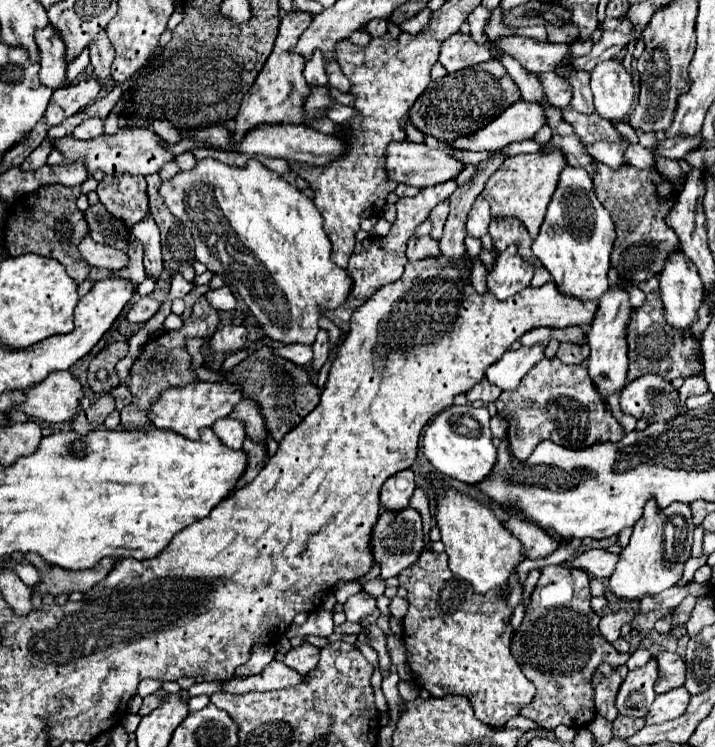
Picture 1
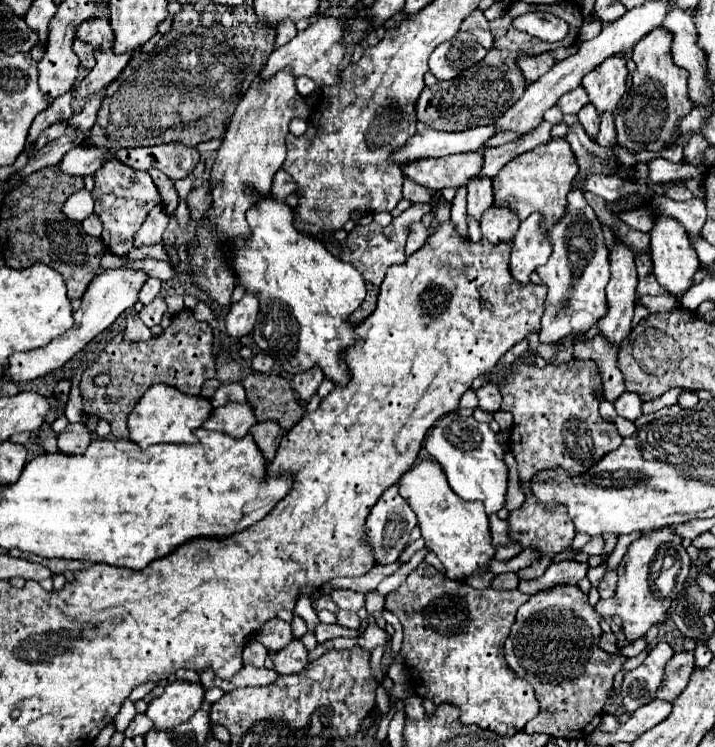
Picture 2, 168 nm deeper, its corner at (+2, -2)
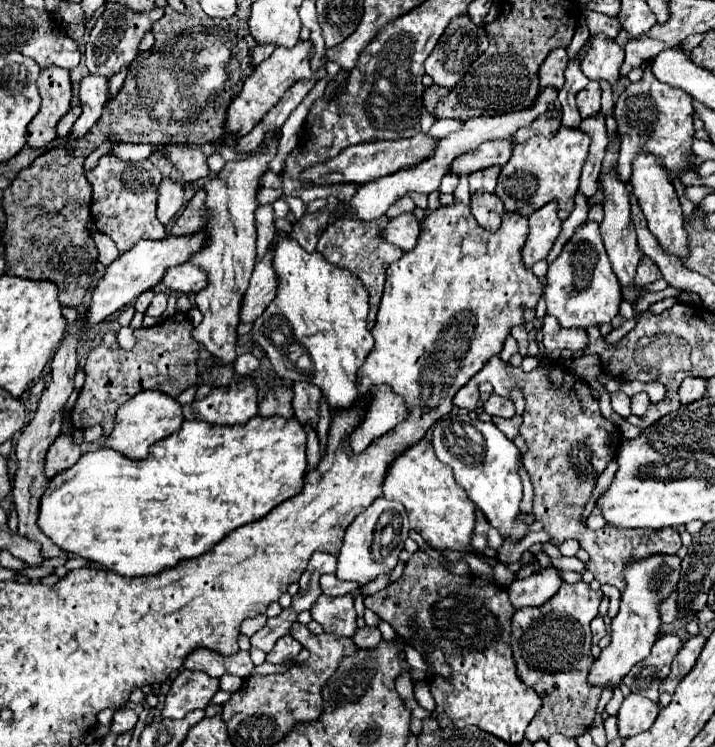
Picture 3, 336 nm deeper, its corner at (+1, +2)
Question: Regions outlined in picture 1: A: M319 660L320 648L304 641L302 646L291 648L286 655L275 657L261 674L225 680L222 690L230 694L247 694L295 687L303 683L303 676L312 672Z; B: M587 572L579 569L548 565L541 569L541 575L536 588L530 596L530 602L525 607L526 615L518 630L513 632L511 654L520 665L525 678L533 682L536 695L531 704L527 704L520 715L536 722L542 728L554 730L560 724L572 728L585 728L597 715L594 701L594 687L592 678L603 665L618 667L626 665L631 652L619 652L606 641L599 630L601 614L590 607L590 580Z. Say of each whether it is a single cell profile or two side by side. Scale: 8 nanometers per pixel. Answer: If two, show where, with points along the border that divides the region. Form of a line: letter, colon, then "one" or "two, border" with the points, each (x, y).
A: two, border (282, 656), (282, 660), (302, 676)
B: one

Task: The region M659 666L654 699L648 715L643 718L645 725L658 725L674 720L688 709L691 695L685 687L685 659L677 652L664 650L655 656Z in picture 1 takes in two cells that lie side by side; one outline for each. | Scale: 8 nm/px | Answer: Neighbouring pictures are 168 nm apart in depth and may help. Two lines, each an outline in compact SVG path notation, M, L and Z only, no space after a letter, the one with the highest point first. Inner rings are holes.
M664 650L655 656L659 666L659 676L656 679L654 691L657 695L670 692L674 688L685 687L685 659L677 652Z
M686 687L674 688L657 695L648 715L643 718L645 725L658 725L682 716L688 709L690 699L691 695Z

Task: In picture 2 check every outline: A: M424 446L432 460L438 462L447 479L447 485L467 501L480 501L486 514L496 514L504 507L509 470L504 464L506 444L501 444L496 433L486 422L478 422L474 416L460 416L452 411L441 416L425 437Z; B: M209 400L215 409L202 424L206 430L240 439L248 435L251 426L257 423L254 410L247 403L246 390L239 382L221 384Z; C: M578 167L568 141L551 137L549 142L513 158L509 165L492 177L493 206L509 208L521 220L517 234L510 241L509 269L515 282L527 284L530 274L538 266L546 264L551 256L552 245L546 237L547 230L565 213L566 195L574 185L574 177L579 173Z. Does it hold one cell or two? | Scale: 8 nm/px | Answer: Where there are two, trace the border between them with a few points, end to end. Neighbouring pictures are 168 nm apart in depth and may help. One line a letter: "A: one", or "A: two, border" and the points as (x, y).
A: one
B: two, border (246, 403), (229, 402), (215, 409)
C: two, border (521, 221), (530, 213), (537, 212), (541, 217), (539, 226), (546, 231)

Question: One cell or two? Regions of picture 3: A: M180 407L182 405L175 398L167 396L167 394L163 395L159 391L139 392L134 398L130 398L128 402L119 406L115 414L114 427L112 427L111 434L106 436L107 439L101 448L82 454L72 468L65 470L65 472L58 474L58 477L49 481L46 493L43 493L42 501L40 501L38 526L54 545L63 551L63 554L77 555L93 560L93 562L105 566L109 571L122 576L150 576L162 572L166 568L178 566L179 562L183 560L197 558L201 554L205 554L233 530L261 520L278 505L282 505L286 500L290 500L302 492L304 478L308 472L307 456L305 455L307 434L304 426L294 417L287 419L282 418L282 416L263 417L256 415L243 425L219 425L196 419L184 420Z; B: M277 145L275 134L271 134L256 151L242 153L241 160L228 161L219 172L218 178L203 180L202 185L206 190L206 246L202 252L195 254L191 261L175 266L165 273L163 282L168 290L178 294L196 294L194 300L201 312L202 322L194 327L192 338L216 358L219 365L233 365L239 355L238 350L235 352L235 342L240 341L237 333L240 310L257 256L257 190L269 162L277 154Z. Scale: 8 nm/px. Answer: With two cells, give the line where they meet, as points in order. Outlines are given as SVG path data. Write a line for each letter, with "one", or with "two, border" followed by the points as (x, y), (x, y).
A: two, border (184, 420), (175, 431), (157, 440), (142, 459), (135, 460), (114, 449), (102, 447)
B: two, border (189, 261), (198, 265), (206, 273), (207, 277), (206, 286), (196, 294)

